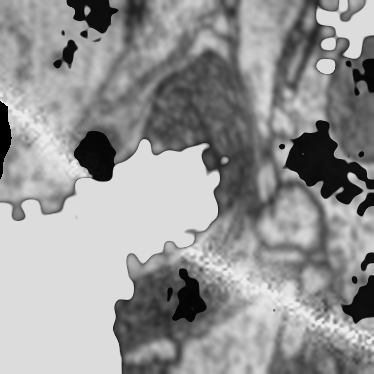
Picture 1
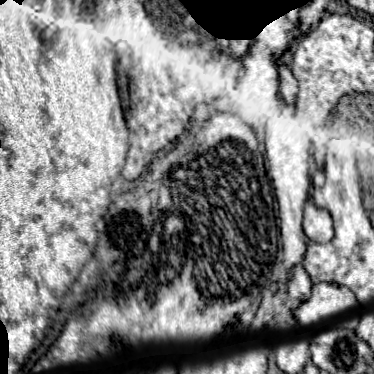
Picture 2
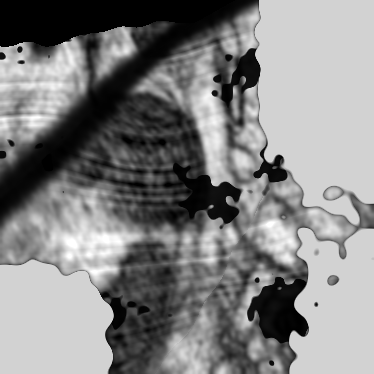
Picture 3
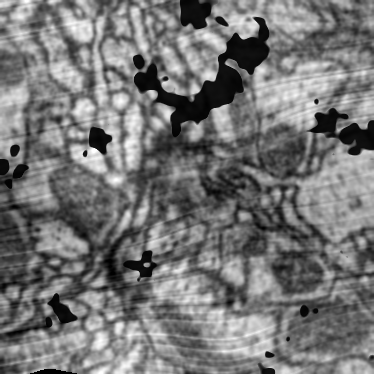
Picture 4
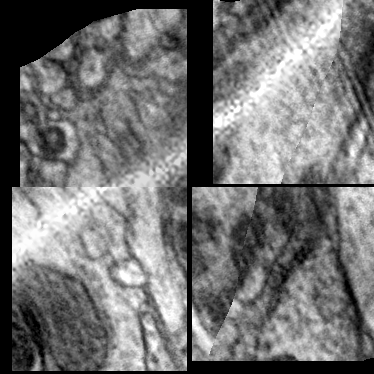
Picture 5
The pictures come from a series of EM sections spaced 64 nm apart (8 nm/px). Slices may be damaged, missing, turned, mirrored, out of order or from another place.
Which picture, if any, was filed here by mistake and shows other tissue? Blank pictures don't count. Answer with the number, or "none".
4

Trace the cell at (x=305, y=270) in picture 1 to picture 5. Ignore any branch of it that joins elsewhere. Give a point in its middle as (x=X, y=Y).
(x=51, y=171)

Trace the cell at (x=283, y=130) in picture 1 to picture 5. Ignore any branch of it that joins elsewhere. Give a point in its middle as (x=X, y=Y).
(x=128, y=271)

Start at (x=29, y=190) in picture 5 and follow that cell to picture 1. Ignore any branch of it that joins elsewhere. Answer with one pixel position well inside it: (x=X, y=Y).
(x=290, y=216)

